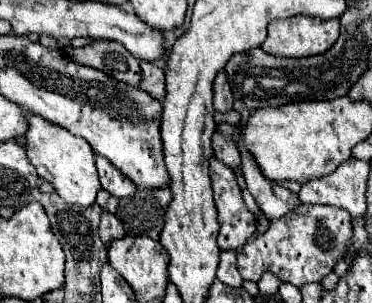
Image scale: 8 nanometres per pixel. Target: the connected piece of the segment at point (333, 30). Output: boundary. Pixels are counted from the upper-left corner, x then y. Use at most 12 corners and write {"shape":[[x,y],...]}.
{"shape":[[274,19],[262,49],[310,57],[338,39],[338,19]]}

